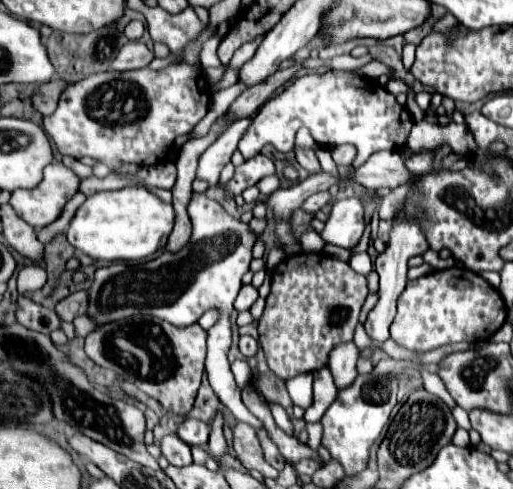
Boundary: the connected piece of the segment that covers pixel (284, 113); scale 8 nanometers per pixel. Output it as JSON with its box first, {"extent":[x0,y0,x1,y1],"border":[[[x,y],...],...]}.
{"extent":[239,71,413,169],"border":[[[351,71],[307,73],[291,81],[279,95],[271,97],[259,109],[253,125],[239,143],[239,151],[245,159],[255,157],[263,145],[273,145],[279,153],[289,153],[299,127],[307,127],[315,143],[325,149],[343,143],[355,145],[357,157],[353,167],[357,169],[377,151],[403,149],[409,137],[405,121],[413,121],[409,111],[397,103],[393,93],[379,83],[371,83],[369,77]]]}

